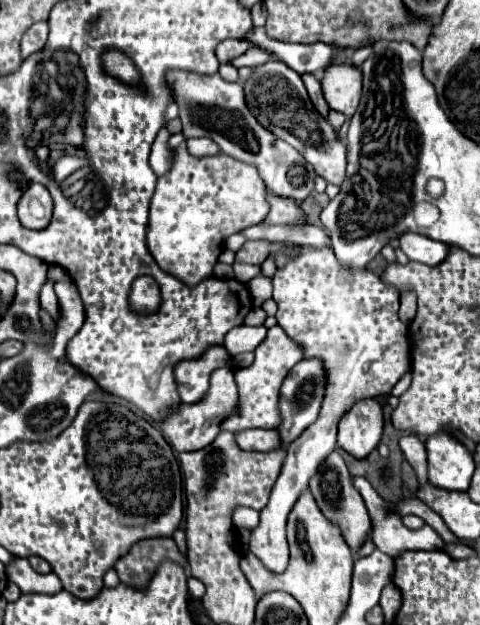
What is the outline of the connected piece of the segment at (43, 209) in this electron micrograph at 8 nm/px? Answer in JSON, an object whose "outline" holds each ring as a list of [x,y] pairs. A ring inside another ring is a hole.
{"outline":[[[31,182],[19,200],[19,220],[23,222],[25,228],[39,230],[45,228],[51,222],[51,212],[53,212],[53,200],[51,194],[45,186]]]}

